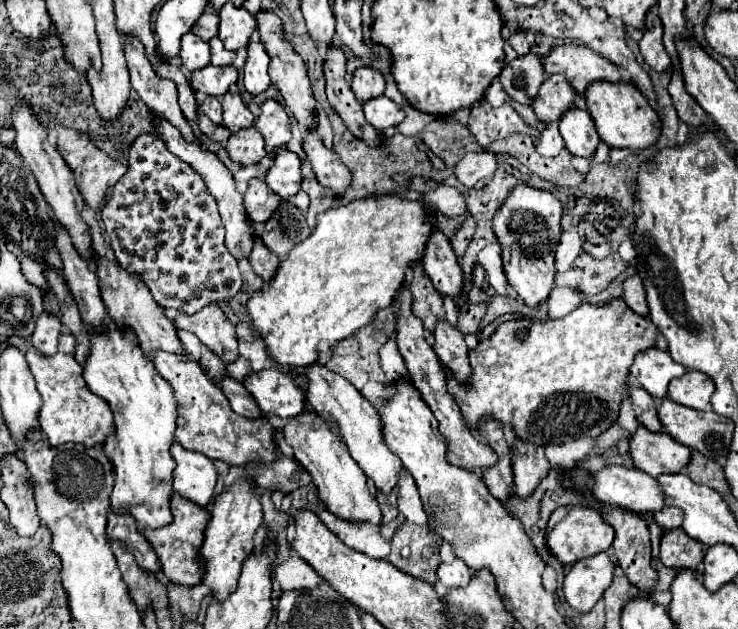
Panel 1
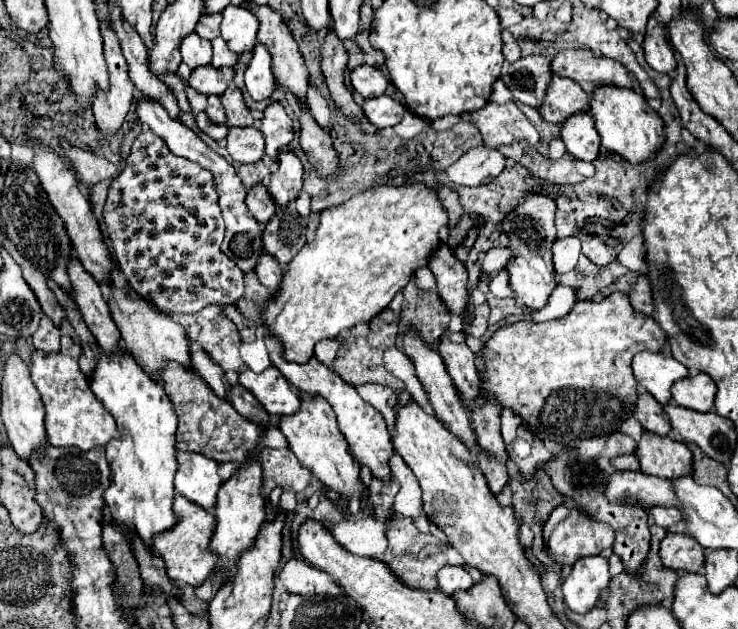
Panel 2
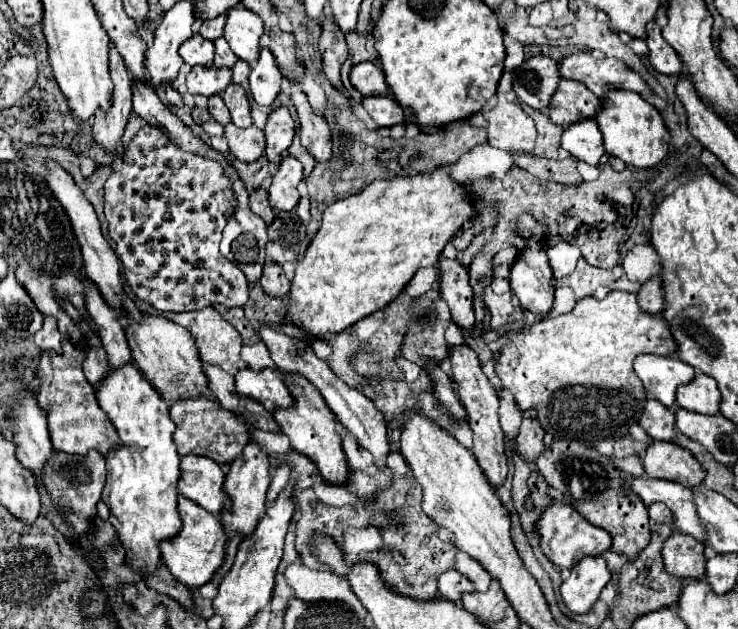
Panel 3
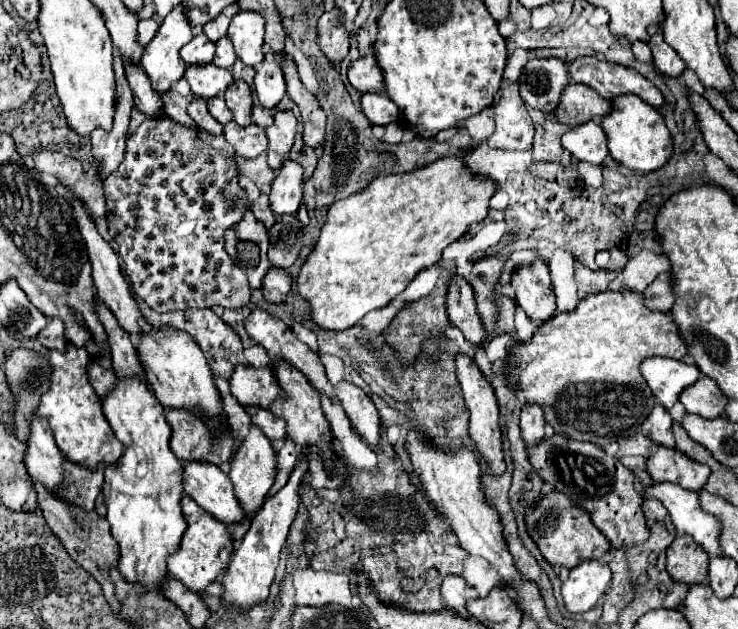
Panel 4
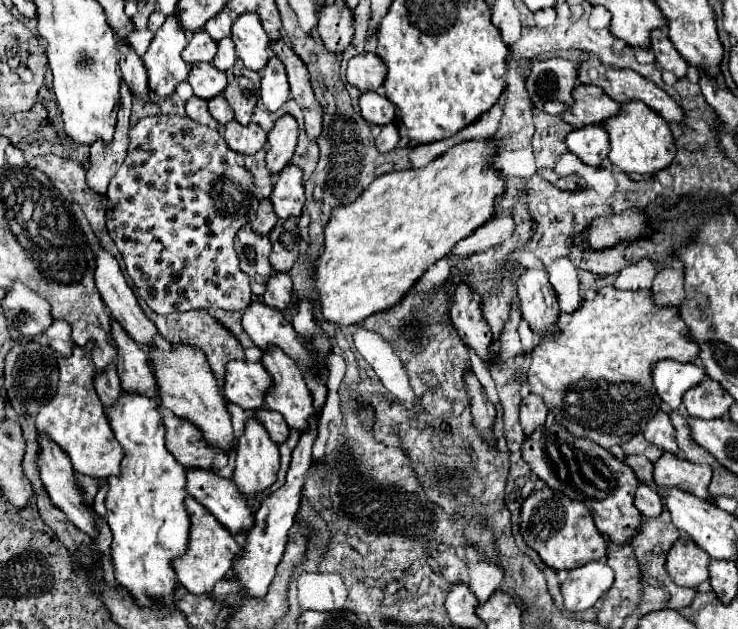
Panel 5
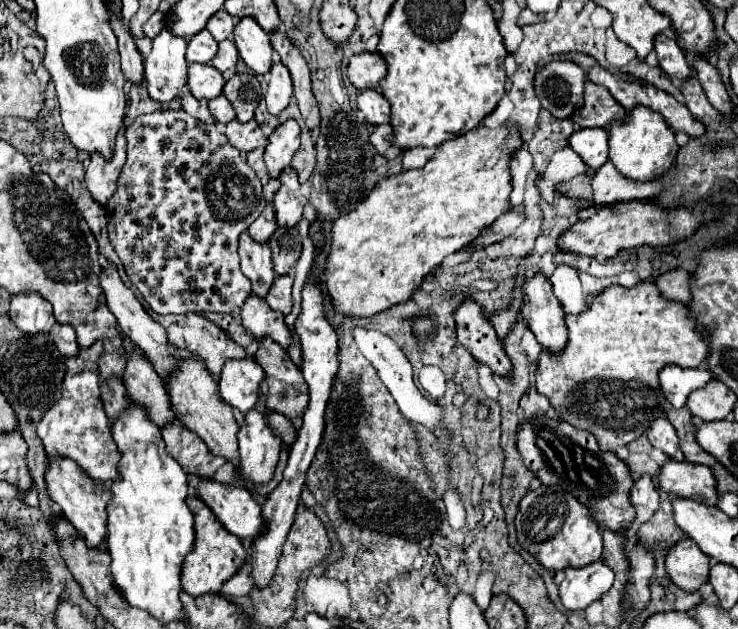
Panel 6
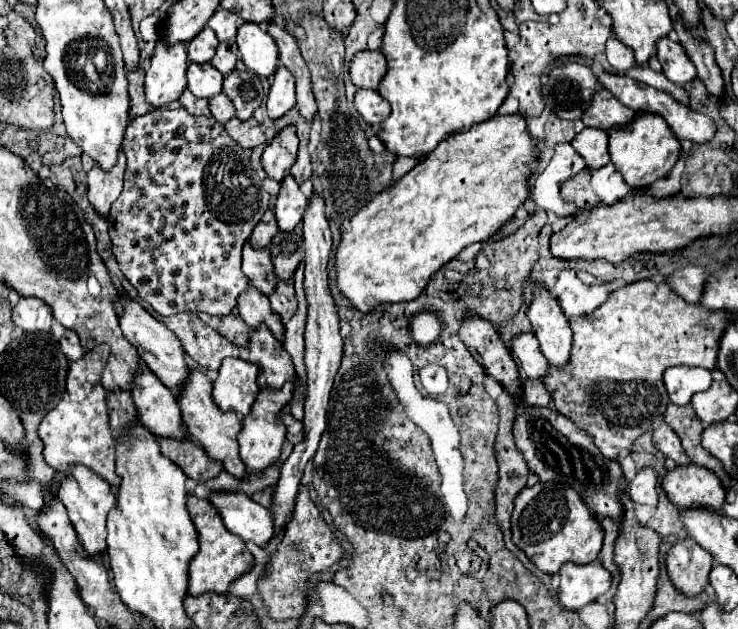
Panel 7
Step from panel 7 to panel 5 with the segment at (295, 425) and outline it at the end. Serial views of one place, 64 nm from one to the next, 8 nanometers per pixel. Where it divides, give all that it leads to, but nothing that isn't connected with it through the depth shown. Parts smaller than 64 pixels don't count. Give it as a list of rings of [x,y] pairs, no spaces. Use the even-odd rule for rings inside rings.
[[[258,410],[254,416],[266,426],[270,438],[272,438],[276,444],[282,444],[282,442],[288,440],[288,436],[290,436],[290,428],[288,428],[286,420],[284,420],[280,414],[270,412],[270,410]]]

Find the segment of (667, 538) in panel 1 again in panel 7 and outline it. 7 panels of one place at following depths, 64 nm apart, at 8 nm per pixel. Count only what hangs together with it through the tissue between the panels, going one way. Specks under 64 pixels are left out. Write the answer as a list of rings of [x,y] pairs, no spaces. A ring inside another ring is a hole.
[[[686,538],[674,544],[666,556],[670,582],[684,596],[698,596],[708,586],[712,554],[700,548],[696,540]]]

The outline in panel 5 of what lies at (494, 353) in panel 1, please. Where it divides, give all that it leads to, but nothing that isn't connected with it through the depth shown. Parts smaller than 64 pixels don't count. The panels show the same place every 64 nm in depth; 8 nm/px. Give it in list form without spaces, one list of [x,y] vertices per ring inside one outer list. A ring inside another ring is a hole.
[[[606,286],[596,292],[594,298],[584,300],[576,312],[560,314],[556,326],[560,328],[560,334],[544,336],[532,350],[530,370],[526,374],[528,388],[544,398],[558,424],[568,428],[574,436],[594,440],[606,450],[634,438],[642,432],[642,426],[662,410],[662,400],[652,384],[652,366],[660,360],[692,362],[700,352],[698,344],[688,336],[688,326],[680,318],[680,310],[676,306],[656,306],[648,288],[618,290]]]

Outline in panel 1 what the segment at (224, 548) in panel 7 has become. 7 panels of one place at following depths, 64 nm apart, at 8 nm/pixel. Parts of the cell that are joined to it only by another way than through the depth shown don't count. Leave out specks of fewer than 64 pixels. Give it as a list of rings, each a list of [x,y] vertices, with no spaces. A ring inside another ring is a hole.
[[[174,494],[172,496],[172,514],[174,514],[174,522],[170,526],[164,526],[160,530],[148,528],[148,530],[144,530],[144,536],[152,544],[154,552],[158,554],[158,558],[162,562],[162,572],[172,582],[178,582],[178,584],[184,584],[184,586],[196,586],[196,584],[202,582],[202,574],[204,574],[200,548],[202,548],[202,542],[204,542],[204,530],[208,526],[210,512],[204,510],[202,506],[190,502],[184,496]]]

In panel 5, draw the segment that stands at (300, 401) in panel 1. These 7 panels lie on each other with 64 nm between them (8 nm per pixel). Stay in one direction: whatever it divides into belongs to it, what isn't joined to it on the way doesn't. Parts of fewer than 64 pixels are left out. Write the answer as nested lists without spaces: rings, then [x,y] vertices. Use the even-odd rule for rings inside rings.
[[[232,360],[226,364],[224,396],[242,410],[258,410],[264,404],[264,394],[272,386],[270,374],[260,362]]]

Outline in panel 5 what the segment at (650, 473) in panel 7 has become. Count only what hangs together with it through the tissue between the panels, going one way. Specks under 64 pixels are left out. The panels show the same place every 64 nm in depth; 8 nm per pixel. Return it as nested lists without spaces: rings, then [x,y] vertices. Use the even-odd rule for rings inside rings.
[[[640,482],[636,496],[634,496],[634,506],[646,516],[646,518],[656,518],[662,512],[662,498],[658,490],[650,488],[648,484]]]

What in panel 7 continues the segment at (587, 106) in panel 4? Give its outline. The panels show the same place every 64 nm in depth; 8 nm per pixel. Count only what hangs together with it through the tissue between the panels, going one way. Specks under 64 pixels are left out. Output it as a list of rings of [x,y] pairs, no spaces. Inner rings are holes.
[[[600,88],[596,90],[590,108],[584,112],[582,122],[586,126],[608,132],[612,126],[626,126],[634,118],[636,118],[636,112],[632,112],[632,108],[620,104],[620,100],[616,100],[606,88]]]

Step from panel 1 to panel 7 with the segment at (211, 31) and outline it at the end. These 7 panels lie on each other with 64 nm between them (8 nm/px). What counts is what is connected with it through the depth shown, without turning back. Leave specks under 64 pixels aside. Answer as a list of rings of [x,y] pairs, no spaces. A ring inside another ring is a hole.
[[[218,8],[214,12],[214,16],[208,20],[208,26],[216,32],[218,40],[224,42],[224,40],[234,40],[236,38],[240,20],[238,20],[236,14],[232,14],[232,12],[224,10],[224,8]]]

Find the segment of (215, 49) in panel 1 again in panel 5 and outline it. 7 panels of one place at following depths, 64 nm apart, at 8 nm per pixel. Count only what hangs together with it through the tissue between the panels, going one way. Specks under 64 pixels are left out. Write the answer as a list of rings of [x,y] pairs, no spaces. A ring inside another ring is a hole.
[[[222,38],[222,40],[218,42],[218,54],[214,56],[212,64],[214,64],[218,70],[226,72],[226,70],[230,70],[230,68],[234,66],[236,58],[238,58],[238,56],[236,56],[236,50],[234,50],[234,42],[232,42],[230,38]]]

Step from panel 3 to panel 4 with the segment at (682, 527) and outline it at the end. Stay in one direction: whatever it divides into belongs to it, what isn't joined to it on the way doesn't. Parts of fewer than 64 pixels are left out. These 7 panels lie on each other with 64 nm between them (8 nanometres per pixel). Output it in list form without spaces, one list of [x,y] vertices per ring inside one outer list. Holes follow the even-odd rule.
[[[654,484],[650,488],[642,488],[646,496],[656,496],[668,510],[672,524],[678,534],[688,534],[700,544],[708,554],[722,556],[720,552],[720,522],[702,510],[698,494],[692,490],[684,490],[678,484]]]

